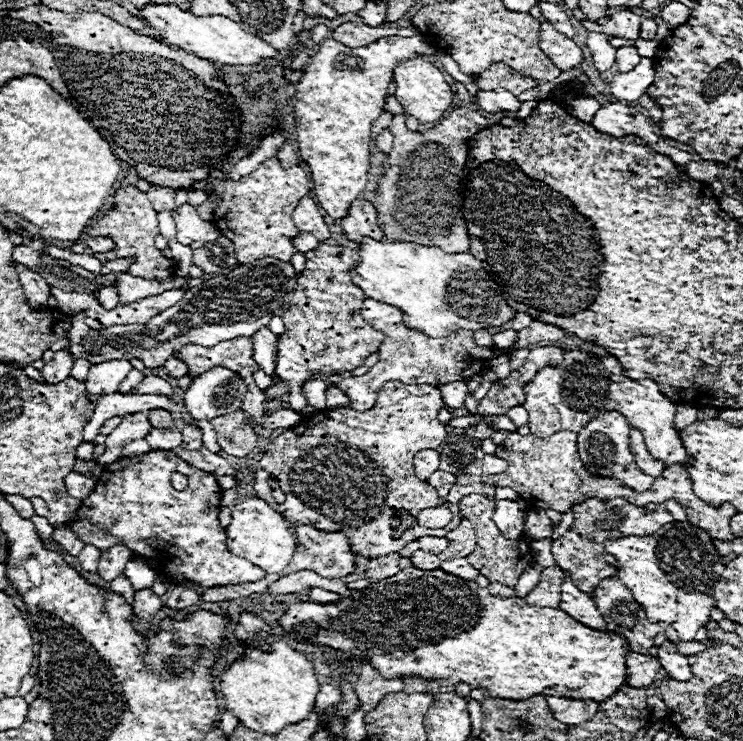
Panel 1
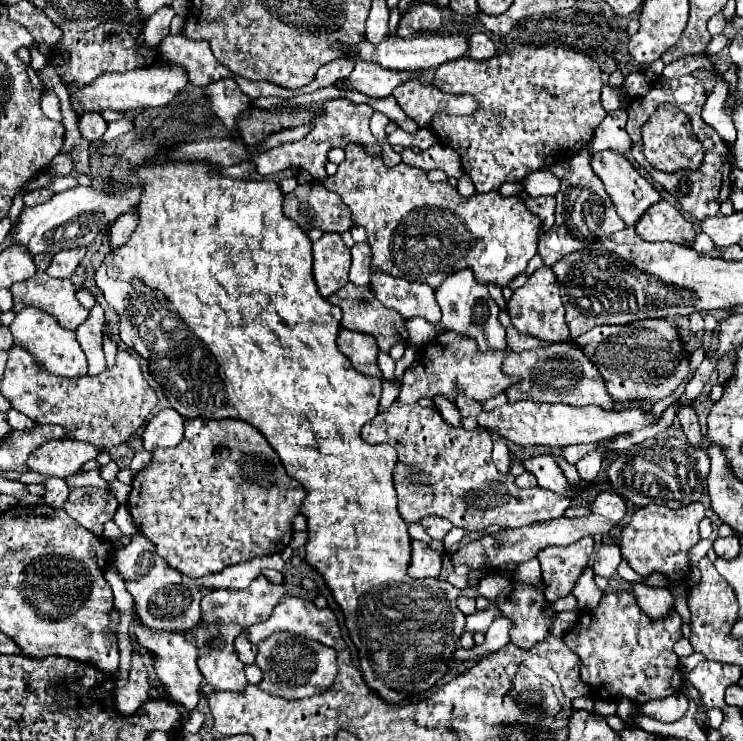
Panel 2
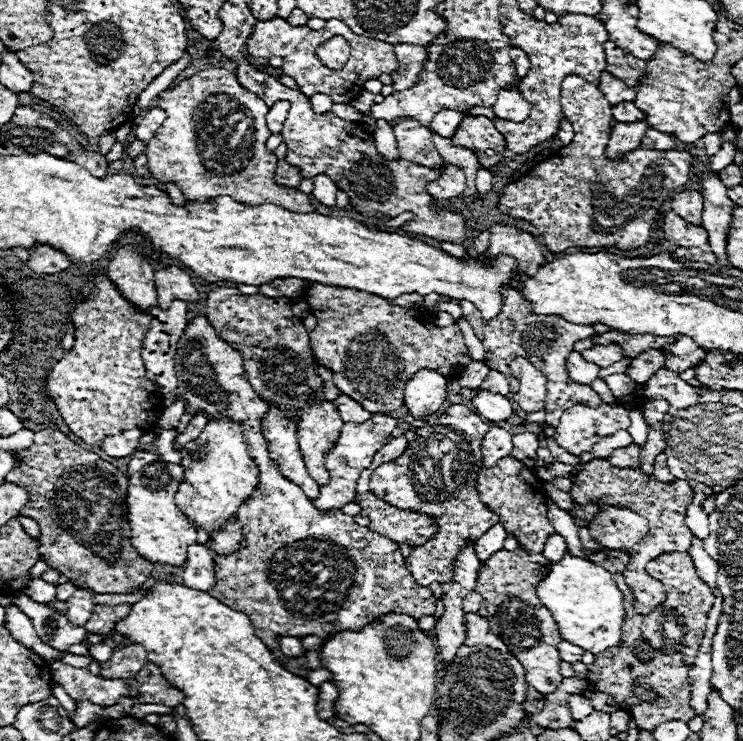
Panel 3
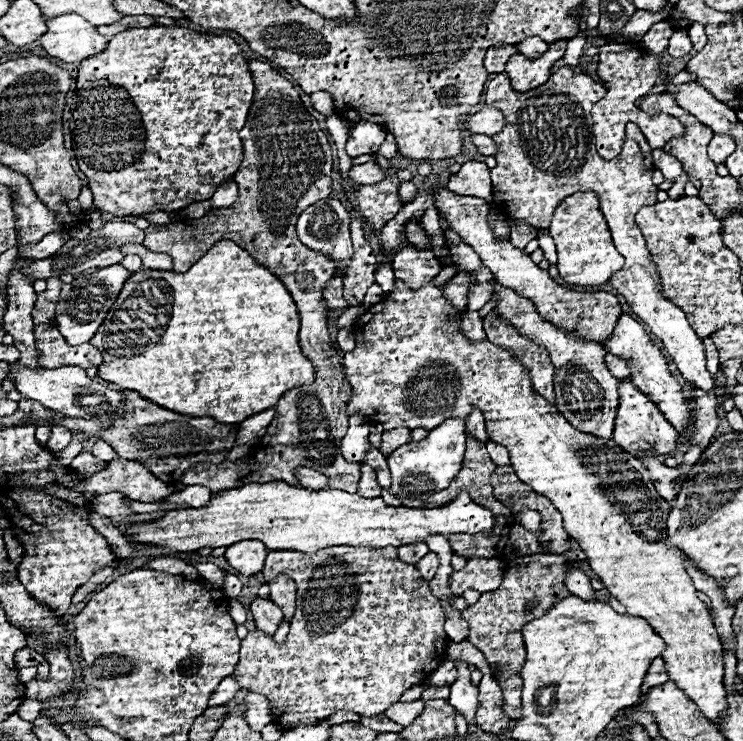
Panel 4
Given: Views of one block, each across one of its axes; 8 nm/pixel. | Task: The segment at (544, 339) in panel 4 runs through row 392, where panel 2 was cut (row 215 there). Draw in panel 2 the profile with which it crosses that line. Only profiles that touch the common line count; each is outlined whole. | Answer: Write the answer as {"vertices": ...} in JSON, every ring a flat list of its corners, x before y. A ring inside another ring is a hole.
{"vertices":[[582,148,572,156,570,174,562,178,560,192,556,194,556,222,554,228,546,230,538,240,538,254,544,260,546,266,552,266,556,260,564,258,566,254,572,254,576,250,582,250,596,240,602,240,618,230,624,228,622,218,616,214,616,208,610,200,610,196,604,190,604,184,600,178,592,172,590,166,590,152,588,148]]}

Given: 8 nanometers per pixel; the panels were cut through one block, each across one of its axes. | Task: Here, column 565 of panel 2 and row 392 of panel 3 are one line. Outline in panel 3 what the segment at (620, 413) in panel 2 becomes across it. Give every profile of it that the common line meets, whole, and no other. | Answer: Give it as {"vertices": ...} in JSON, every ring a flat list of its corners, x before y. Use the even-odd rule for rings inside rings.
{"vertices":[[420,370,404,388,404,406,412,416,436,414,446,400,448,380,436,370]]}

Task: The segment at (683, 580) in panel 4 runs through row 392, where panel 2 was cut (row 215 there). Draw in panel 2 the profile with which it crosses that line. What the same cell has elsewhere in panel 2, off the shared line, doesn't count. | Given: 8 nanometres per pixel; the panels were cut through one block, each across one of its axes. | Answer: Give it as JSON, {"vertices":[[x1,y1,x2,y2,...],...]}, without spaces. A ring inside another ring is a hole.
{"vertices":[[356,144,346,148,346,160,338,166,338,172,322,184,342,198,352,212,354,224,366,228,368,244,372,248,372,268,380,268,392,276,404,276,406,280,426,282,436,288,452,272,458,272,460,268,472,268,480,284,494,282,498,286,508,286,512,278,526,270,528,260,536,254,542,220,528,212,520,196,488,192,484,196,474,194,472,198,462,198,448,182,428,182,426,172,408,168,404,164,386,168,382,158,372,160,362,148,356,148]]}

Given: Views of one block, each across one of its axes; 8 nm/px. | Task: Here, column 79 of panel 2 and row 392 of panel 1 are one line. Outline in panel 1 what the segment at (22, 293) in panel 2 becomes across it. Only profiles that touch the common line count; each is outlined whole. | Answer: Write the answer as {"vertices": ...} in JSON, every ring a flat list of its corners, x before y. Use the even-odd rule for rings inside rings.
{"vertices":[[320,378,308,380,308,384,304,384,304,398,316,410,324,410,324,406,326,406,326,388,328,388,326,380,320,380]]}

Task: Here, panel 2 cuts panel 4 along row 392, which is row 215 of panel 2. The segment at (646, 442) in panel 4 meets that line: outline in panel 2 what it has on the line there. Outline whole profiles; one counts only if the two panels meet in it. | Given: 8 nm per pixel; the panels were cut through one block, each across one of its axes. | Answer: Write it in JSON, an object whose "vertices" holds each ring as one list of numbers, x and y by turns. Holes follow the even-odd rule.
{"vertices":[[604,150,604,152,600,152,600,156,592,156,590,164,592,164,592,170,596,172,596,176,602,180,608,196,612,198,612,202,616,206,616,212,626,222,626,226,634,226,642,218,642,214,662,198,660,192,646,178,642,178,638,174,638,170,624,156,616,154,616,152]]}

